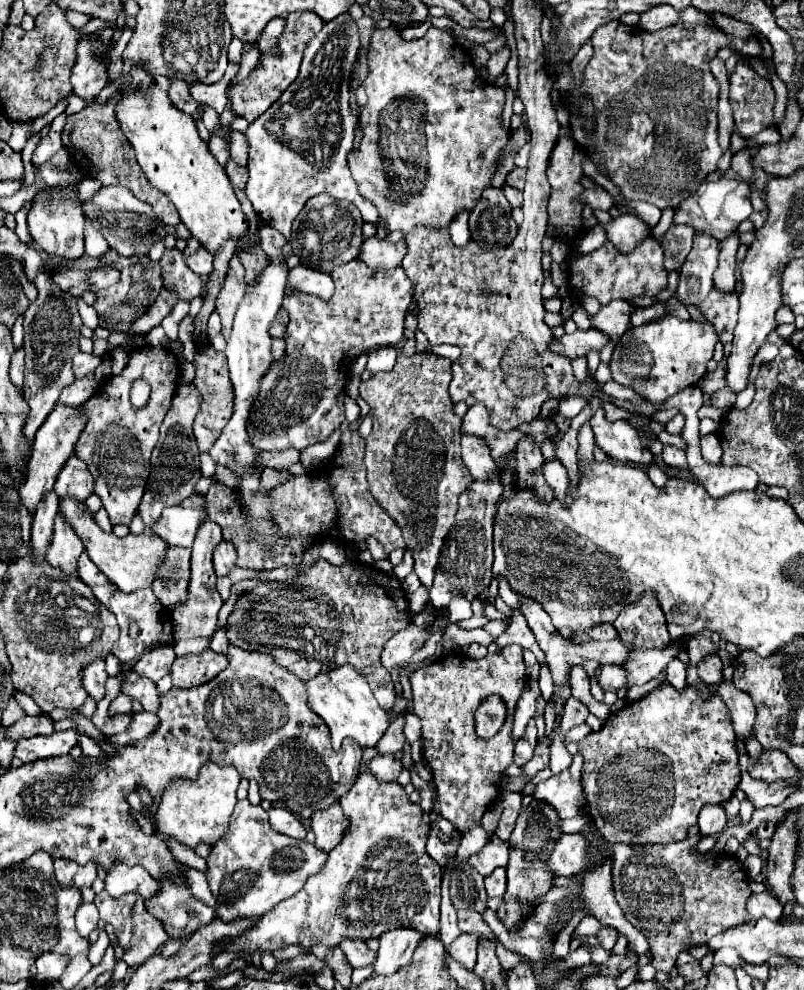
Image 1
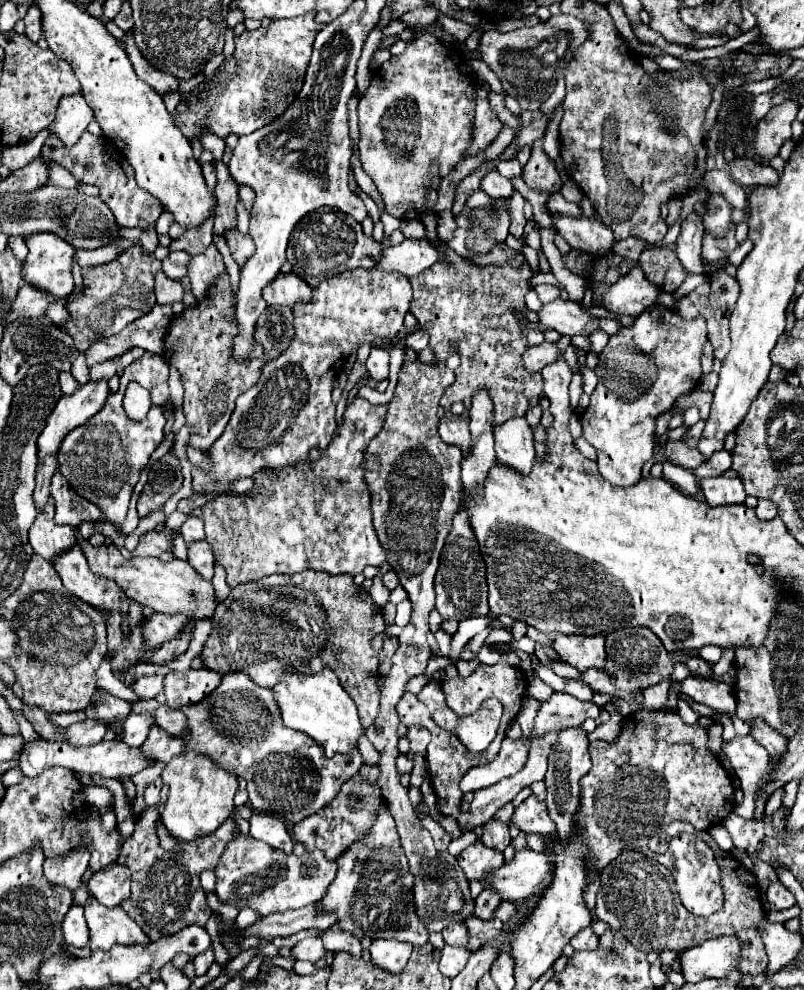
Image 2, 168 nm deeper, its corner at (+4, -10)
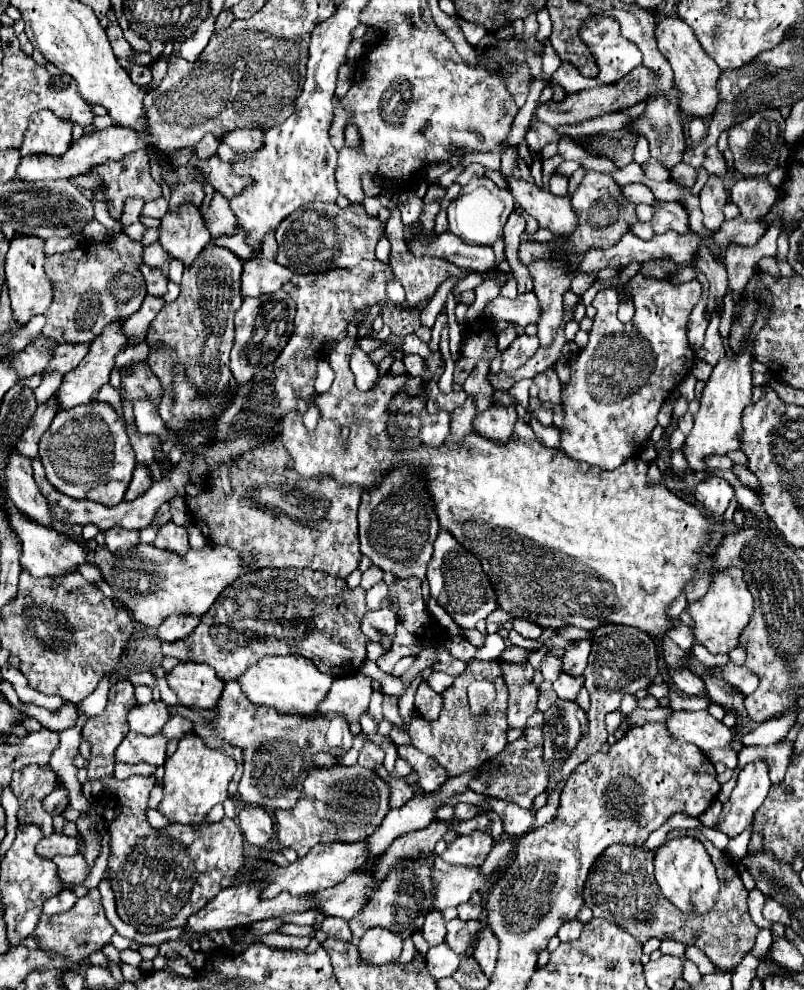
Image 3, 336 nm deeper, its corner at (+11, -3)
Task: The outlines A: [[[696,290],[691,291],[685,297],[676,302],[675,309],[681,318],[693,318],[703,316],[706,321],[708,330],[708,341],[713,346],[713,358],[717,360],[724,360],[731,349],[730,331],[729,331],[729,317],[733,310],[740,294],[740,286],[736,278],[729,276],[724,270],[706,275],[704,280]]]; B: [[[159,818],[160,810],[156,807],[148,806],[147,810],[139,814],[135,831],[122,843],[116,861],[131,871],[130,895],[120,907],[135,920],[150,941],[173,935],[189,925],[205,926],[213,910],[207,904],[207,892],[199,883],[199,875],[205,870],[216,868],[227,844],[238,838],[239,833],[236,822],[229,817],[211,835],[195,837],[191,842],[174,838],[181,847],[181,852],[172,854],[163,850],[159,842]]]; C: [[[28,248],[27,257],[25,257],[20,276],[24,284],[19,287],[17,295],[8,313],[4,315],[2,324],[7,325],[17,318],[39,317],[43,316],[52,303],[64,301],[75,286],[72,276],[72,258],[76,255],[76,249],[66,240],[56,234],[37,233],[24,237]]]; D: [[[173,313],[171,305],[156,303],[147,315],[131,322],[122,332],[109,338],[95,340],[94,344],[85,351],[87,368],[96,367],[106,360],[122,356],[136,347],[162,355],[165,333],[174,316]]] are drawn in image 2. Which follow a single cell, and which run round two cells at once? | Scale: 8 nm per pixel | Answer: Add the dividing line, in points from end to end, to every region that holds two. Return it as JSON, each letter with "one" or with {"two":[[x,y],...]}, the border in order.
{"A":"one","B":"one","C":{"two":[[24,283],[41,291],[58,300]]},"D":"one"}

